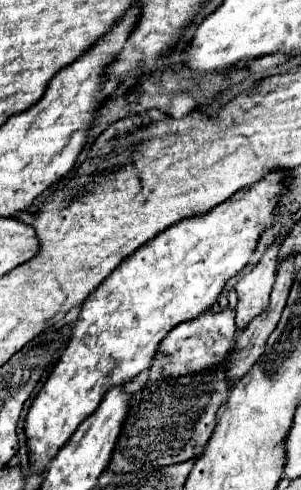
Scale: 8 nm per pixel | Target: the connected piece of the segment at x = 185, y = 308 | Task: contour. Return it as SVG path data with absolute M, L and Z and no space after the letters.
M274 171L262 181L236 191L224 203L212 207L206 215L194 215L174 223L170 229L158 233L146 247L140 247L130 257L126 257L82 303L80 317L74 321L72 339L46 379L44 387L36 395L24 423L24 431L30 447L30 461L44 471L50 459L58 449L70 439L72 431L96 411L106 391L128 383L138 373L150 367L156 345L164 339L170 327L176 327L182 321L190 321L200 313L208 311L226 281L234 277L250 261L252 251L256 249L260 233L272 225L272 211L276 207L278 195L284 191L284 175Z

